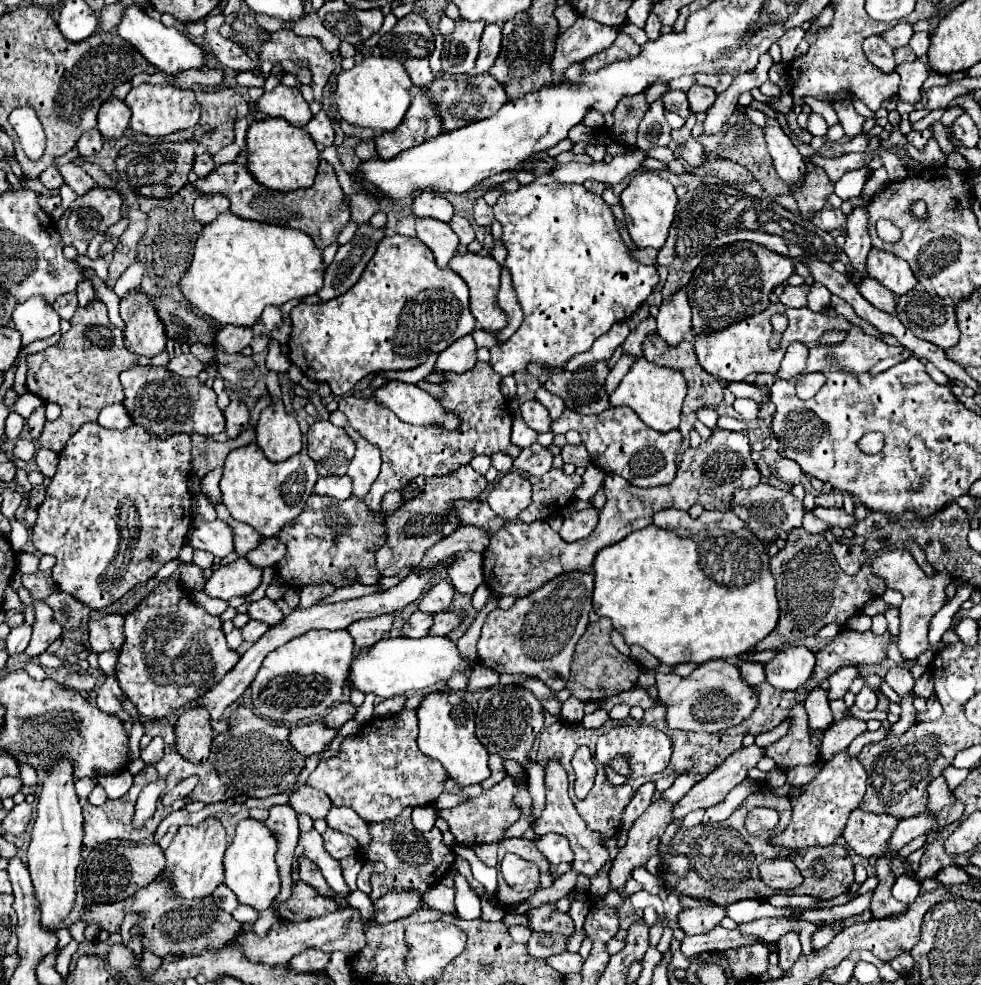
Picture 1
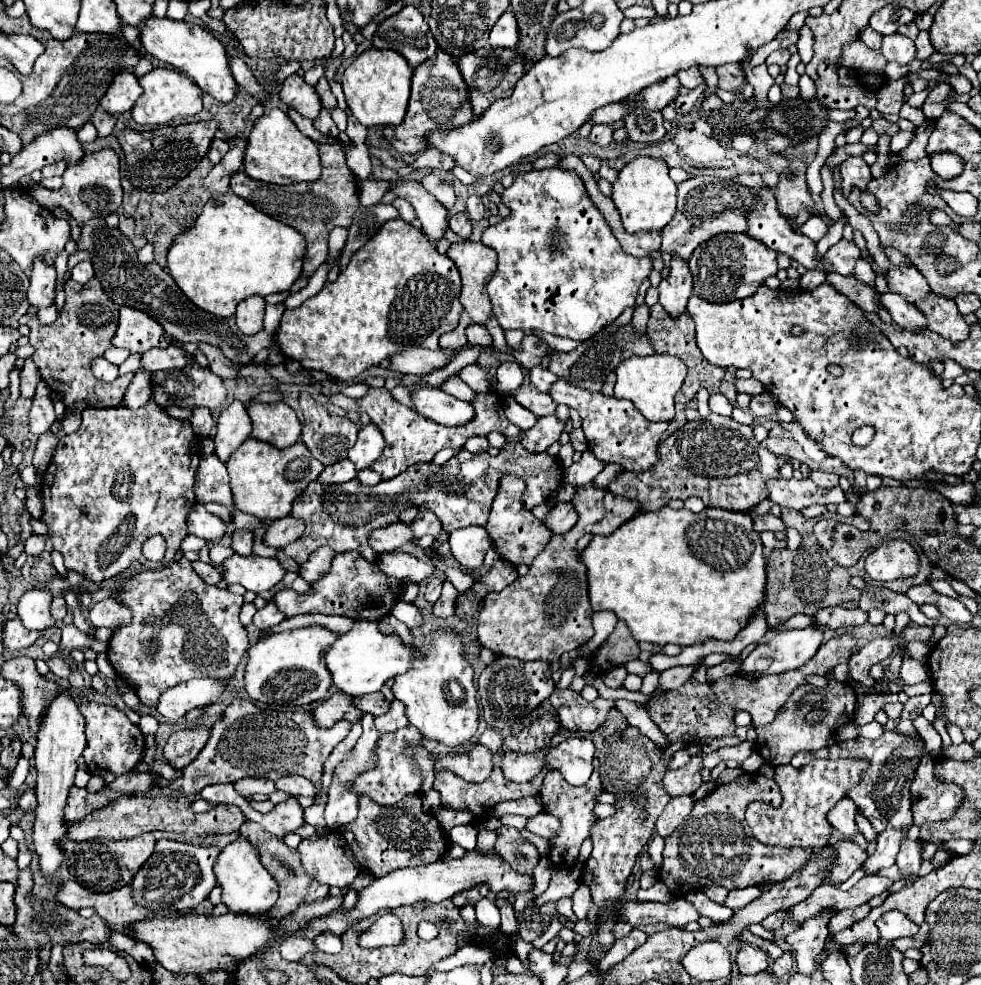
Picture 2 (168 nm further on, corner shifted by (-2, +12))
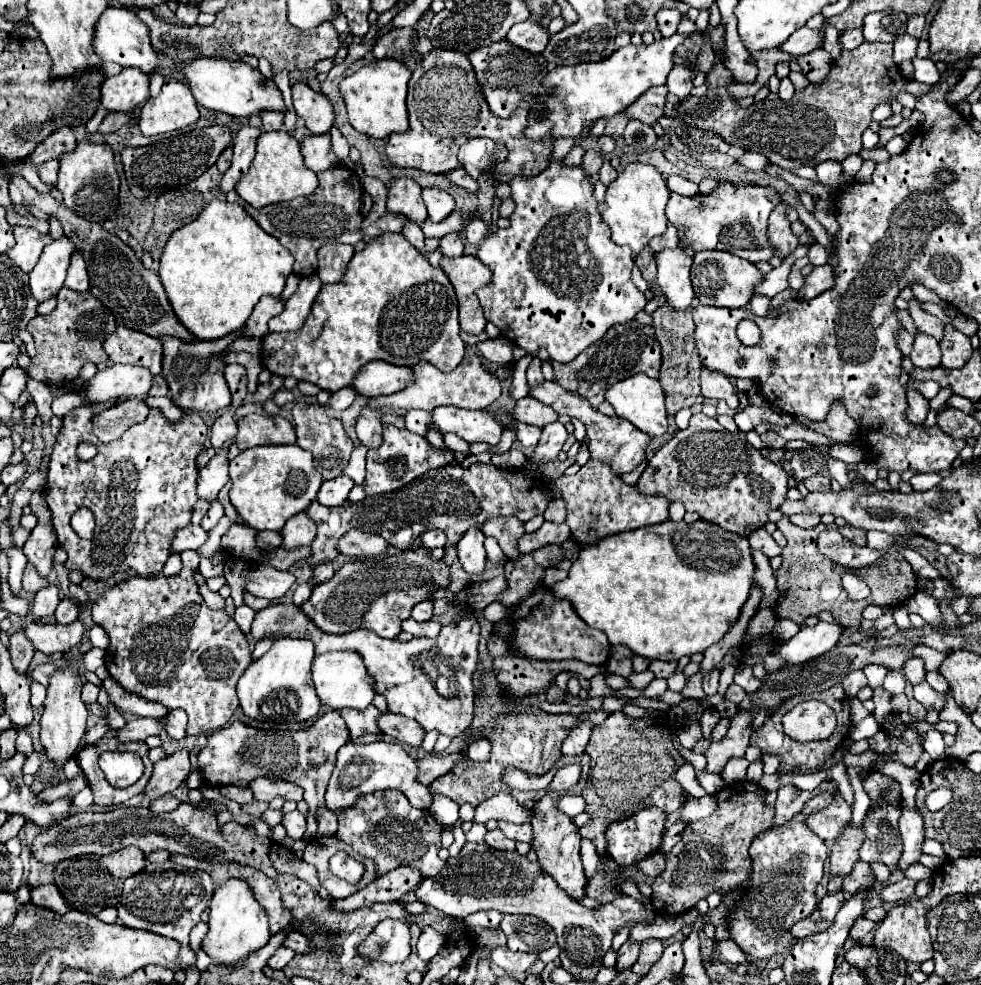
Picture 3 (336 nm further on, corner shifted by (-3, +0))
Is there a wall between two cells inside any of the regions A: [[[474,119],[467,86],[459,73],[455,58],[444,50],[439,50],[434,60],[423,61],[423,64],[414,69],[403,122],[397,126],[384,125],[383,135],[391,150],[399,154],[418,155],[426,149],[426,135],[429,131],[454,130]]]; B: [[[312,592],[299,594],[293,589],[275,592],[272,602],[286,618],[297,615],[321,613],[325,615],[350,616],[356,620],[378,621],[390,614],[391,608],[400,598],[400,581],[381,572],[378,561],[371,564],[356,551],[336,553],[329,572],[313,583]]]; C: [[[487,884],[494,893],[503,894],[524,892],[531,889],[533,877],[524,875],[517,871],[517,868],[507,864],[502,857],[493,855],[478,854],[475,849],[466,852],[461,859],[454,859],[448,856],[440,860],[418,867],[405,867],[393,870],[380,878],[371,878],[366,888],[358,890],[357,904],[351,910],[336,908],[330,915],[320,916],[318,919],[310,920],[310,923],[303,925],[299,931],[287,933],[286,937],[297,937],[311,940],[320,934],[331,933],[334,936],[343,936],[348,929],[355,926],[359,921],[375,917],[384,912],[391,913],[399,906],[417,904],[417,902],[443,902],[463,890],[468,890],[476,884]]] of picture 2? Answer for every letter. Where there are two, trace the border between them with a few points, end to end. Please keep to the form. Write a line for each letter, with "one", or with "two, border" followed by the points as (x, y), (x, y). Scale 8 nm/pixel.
A: one
B: one
C: one

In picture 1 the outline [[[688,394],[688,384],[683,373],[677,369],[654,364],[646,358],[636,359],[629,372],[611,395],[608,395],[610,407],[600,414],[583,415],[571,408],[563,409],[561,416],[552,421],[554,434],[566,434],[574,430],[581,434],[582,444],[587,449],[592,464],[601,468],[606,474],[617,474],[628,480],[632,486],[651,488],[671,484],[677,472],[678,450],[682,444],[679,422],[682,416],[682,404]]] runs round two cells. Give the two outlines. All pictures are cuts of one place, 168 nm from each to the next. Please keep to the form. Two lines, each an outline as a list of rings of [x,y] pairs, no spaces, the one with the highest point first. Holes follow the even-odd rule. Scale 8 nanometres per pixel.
[[[641,357],[636,359],[619,386],[608,395],[608,398],[610,407],[627,406],[636,412],[648,428],[664,433],[678,430],[682,404],[687,394],[688,384],[681,371],[654,364]]]
[[[627,406],[609,407],[600,414],[583,415],[571,408],[563,409],[561,416],[552,421],[554,434],[566,434],[574,430],[581,434],[582,444],[587,449],[592,464],[606,474],[617,474],[628,480],[632,486],[651,488],[671,484],[677,472],[678,450],[682,444],[679,430],[657,432]]]

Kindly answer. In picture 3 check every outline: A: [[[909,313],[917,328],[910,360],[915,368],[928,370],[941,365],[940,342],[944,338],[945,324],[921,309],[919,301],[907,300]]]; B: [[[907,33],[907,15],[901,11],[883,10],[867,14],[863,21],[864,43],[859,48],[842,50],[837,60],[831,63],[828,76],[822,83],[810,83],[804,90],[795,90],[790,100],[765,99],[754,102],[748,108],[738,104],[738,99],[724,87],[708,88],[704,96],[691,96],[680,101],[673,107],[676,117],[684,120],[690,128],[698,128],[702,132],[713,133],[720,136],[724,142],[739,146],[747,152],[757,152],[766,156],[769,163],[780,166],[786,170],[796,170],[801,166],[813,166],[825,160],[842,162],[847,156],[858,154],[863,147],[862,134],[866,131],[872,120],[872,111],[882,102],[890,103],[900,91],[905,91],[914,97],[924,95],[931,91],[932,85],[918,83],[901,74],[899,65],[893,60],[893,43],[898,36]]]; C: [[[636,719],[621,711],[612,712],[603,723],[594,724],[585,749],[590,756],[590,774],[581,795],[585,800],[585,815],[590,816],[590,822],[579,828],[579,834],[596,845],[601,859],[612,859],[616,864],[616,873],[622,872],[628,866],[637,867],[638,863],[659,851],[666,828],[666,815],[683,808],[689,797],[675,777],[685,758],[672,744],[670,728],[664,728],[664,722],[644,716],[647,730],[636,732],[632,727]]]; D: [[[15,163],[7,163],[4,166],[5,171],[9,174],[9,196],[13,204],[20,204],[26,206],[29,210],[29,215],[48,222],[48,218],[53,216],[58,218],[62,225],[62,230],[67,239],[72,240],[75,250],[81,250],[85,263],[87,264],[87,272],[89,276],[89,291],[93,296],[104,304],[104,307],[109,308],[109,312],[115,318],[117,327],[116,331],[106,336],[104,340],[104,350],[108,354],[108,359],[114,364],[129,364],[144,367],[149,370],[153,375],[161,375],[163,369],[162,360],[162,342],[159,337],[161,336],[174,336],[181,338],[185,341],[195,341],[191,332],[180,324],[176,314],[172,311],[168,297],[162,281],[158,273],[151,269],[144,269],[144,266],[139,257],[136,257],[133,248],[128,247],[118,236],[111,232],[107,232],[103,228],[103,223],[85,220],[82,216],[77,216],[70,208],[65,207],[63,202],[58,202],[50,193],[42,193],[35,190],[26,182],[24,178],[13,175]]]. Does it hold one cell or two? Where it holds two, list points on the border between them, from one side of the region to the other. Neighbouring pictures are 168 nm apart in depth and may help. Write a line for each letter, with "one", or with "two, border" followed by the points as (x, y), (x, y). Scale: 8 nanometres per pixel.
A: two, border (917, 331), (919, 330), (931, 335), (939, 343)
B: two, border (865, 41), (879, 41), (892, 43)
C: two, border (667, 813), (657, 806), (649, 806), (627, 818), (611, 822), (604, 830), (608, 857)
D: two, border (117, 326), (124, 325), (158, 337)

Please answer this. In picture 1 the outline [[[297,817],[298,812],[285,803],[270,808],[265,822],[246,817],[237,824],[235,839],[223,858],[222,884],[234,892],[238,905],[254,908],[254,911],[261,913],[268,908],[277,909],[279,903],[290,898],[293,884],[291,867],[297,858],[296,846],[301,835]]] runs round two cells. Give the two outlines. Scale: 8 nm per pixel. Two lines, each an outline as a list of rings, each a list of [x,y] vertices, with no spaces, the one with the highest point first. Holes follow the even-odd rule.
[[[285,803],[270,808],[269,817],[264,822],[265,827],[277,840],[275,856],[281,888],[272,904],[273,909],[277,909],[277,905],[282,901],[288,900],[290,893],[292,893],[291,867],[293,860],[297,858],[296,846],[298,846],[301,835],[297,817],[298,812],[291,809],[288,803]]]
[[[246,817],[237,824],[235,839],[228,846],[223,858],[224,880],[227,888],[237,896],[238,905],[254,908],[261,913],[272,908],[280,892],[281,880],[276,864],[277,840],[265,827],[264,822]]]

